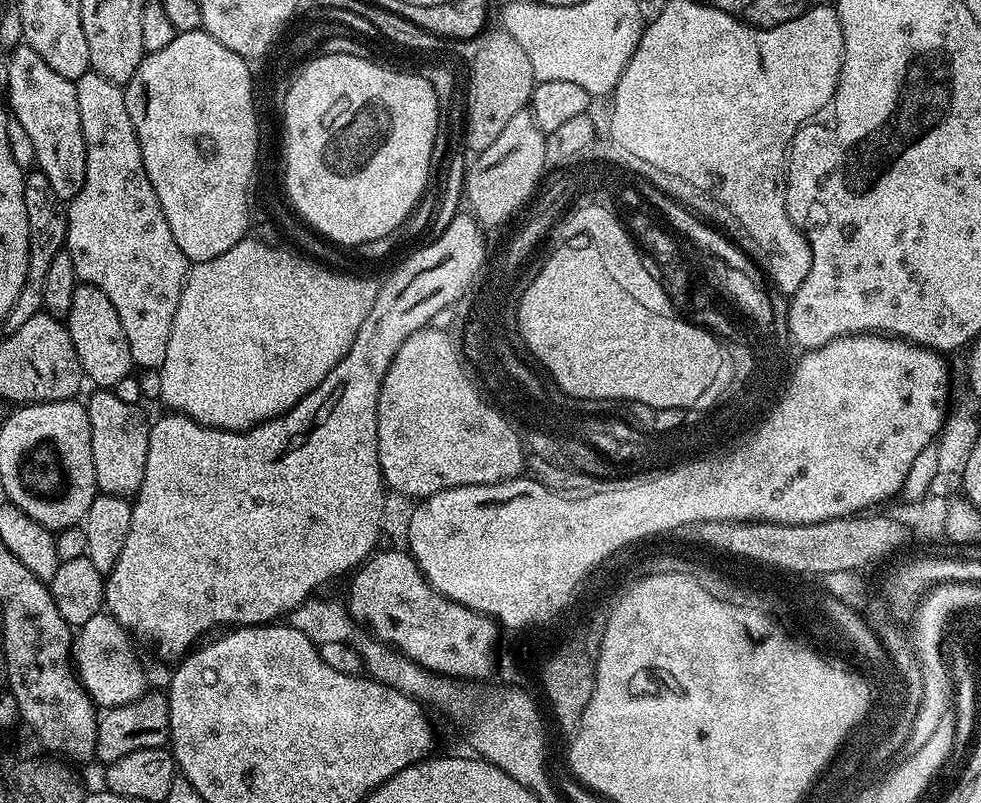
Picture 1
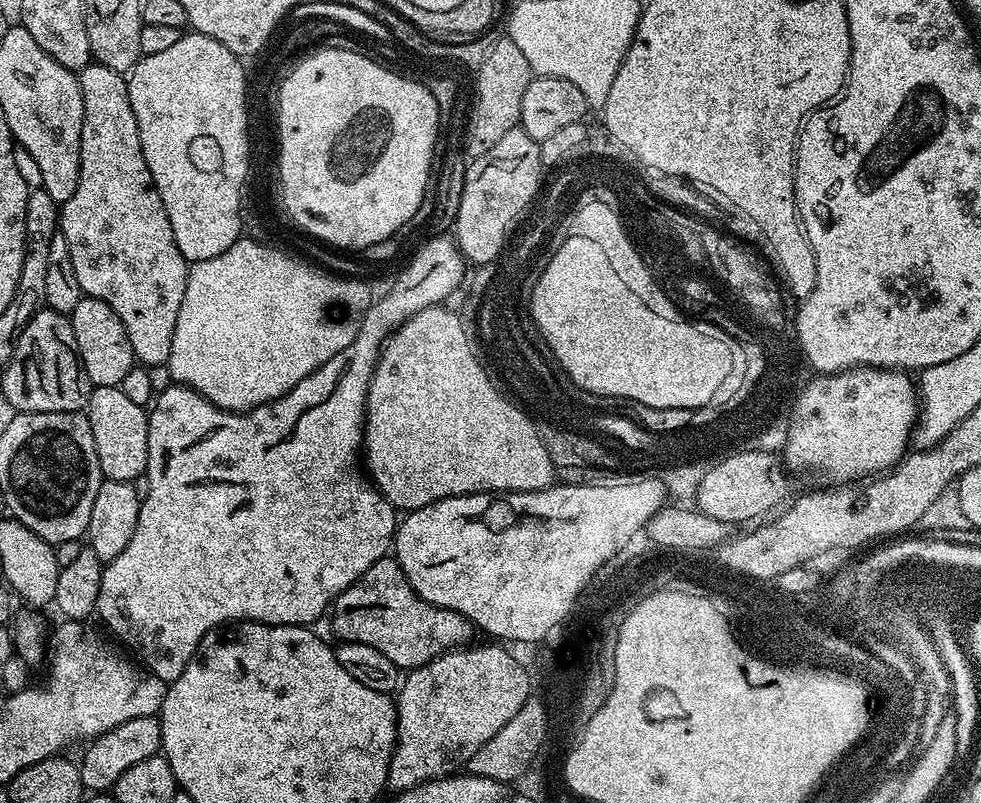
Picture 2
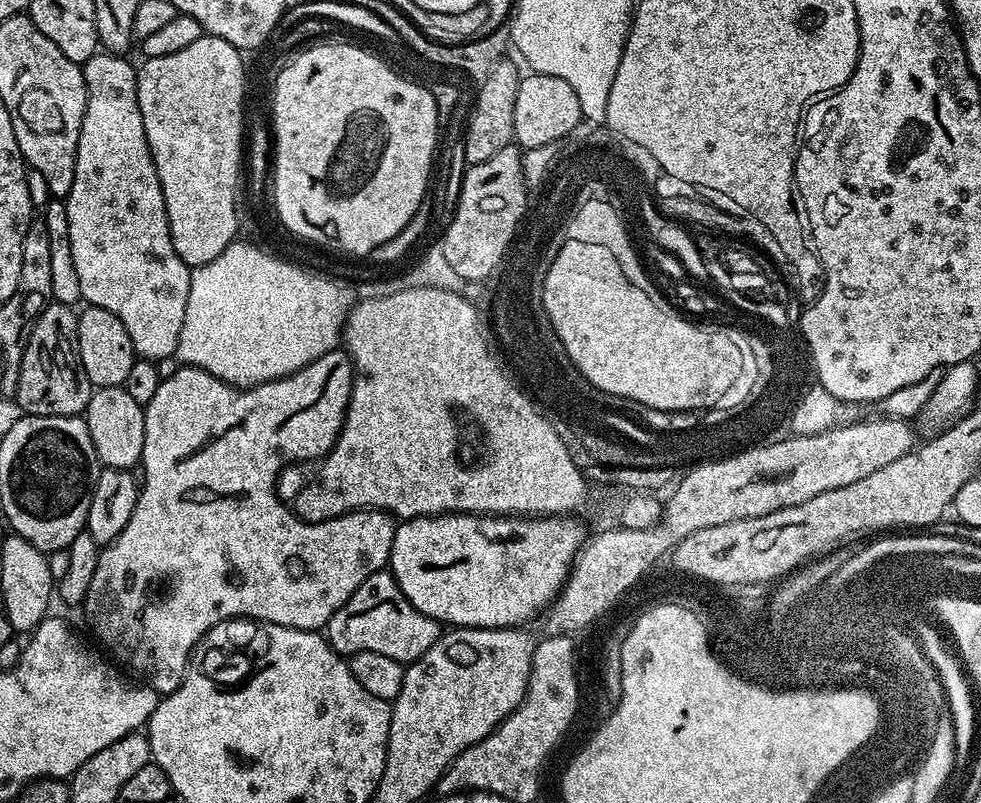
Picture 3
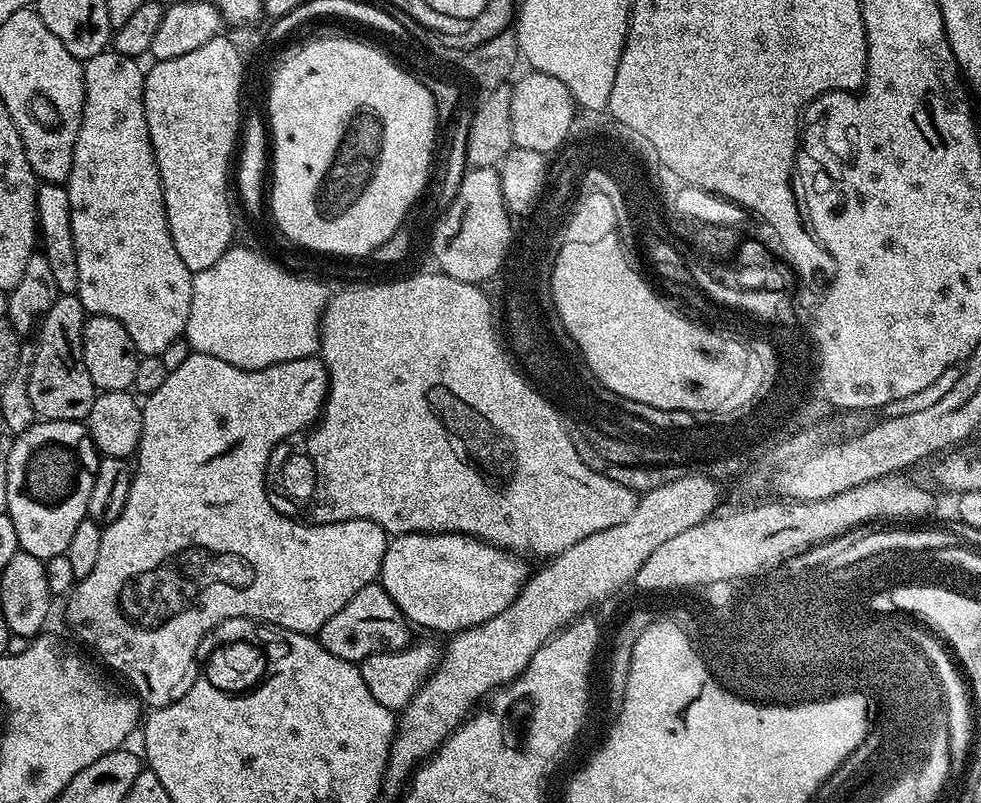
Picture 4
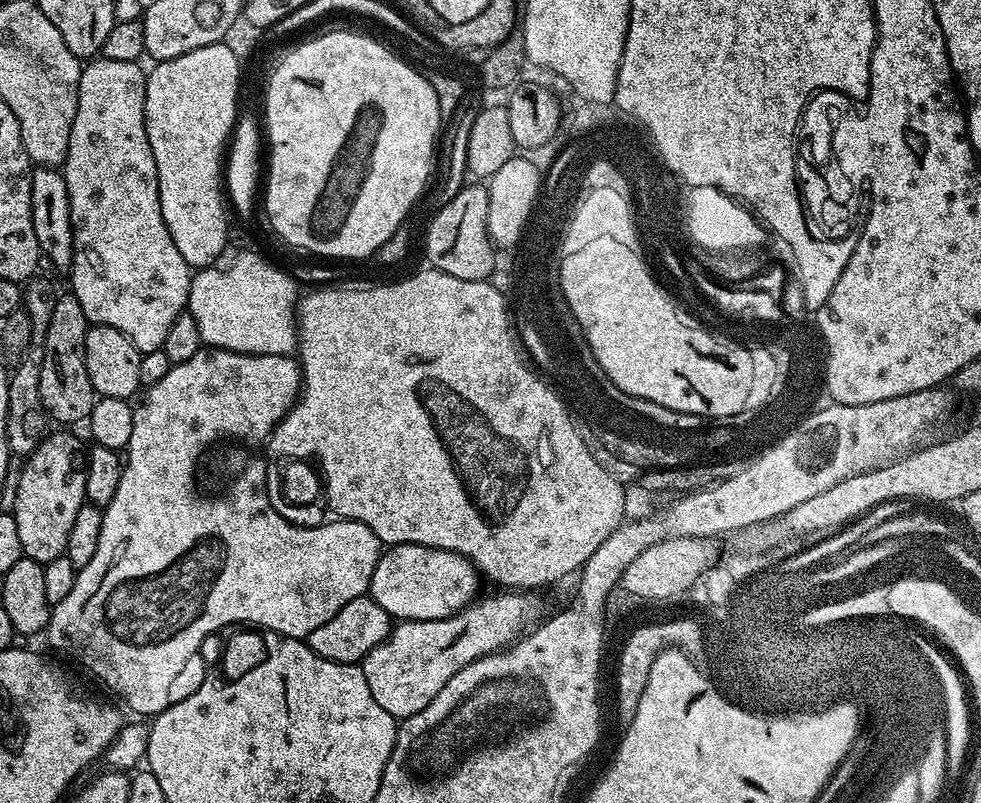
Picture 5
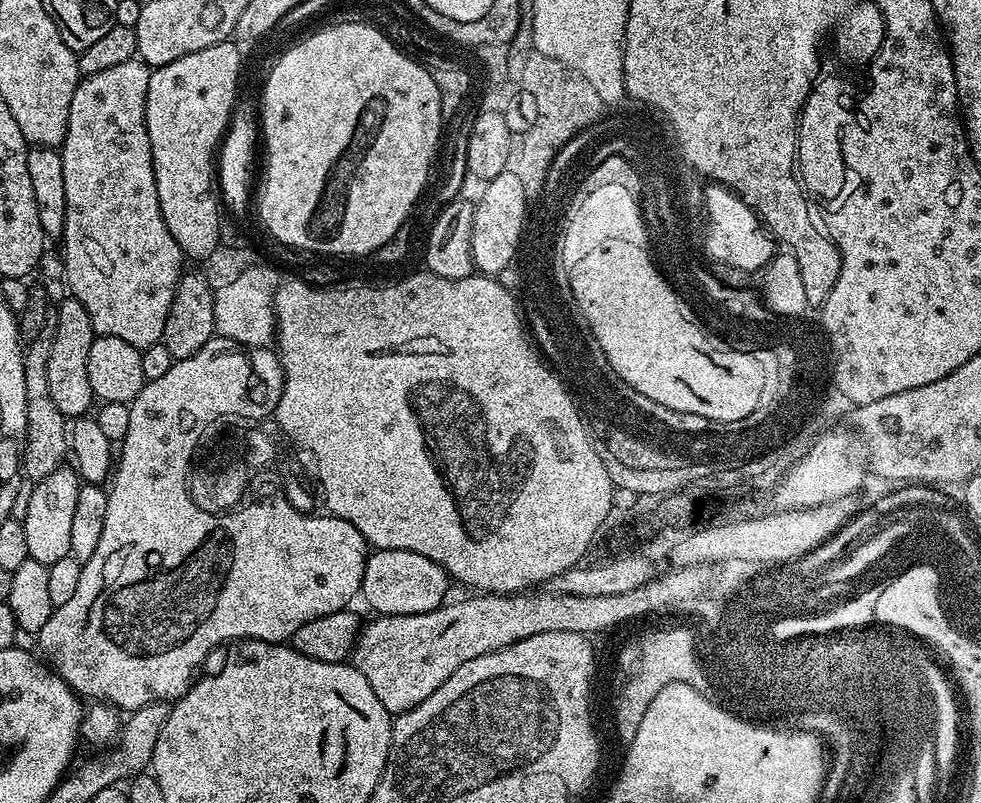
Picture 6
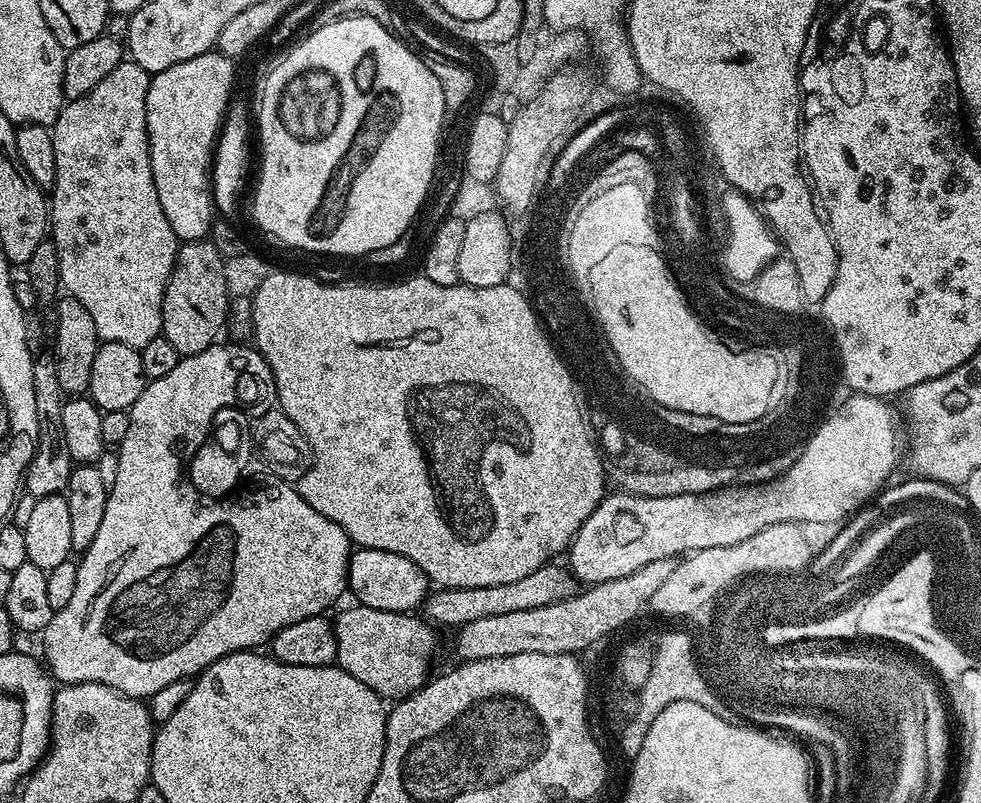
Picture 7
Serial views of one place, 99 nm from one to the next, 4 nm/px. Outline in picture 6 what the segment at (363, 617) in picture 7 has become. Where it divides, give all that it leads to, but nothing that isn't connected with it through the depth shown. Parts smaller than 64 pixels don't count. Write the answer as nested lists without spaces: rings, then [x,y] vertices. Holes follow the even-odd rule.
[[[630,590],[630,594],[602,594],[598,598],[532,595],[536,594],[472,594],[469,600],[445,602],[433,612],[377,615],[372,618],[376,620],[361,627],[350,663],[370,682],[378,702],[390,714],[399,714],[426,702],[458,666],[466,666],[466,662],[482,658],[482,654],[534,638],[534,634],[604,632],[627,620],[635,621],[640,618],[640,608],[648,608],[648,592],[637,590]]]

